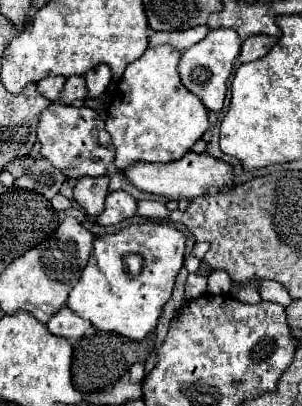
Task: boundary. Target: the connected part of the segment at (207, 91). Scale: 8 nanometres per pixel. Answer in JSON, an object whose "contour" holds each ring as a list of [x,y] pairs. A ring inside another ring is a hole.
{"contour":[[[218,28],[218,30],[210,30],[208,36],[194,44],[192,48],[184,50],[180,64],[178,64],[178,72],[182,82],[186,84],[186,88],[196,94],[204,106],[210,112],[220,112],[222,104],[224,104],[224,96],[226,96],[226,80],[232,72],[234,60],[240,54],[240,46],[242,46],[242,38],[238,36],[236,30],[232,28]]]}

